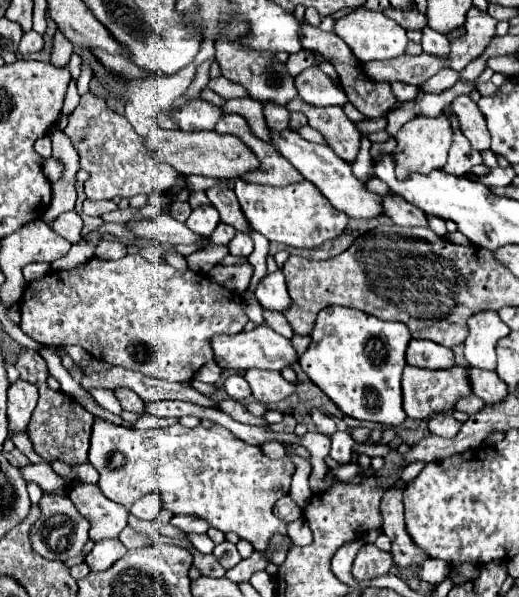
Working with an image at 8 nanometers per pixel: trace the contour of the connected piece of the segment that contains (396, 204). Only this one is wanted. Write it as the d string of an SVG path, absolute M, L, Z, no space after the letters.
M388 195L384 197L384 213L402 227L426 227L428 219L416 205L402 201L402 197Z

